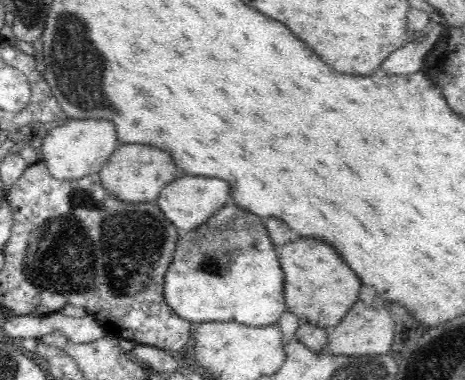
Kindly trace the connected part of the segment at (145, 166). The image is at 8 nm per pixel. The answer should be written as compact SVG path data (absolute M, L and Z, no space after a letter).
M137 143L120 144L105 167L101 169L100 176L103 186L115 198L125 202L153 201L159 197L163 188L167 187L167 183L177 179L177 163L171 159L171 155L167 155L167 151L161 151L159 147Z

